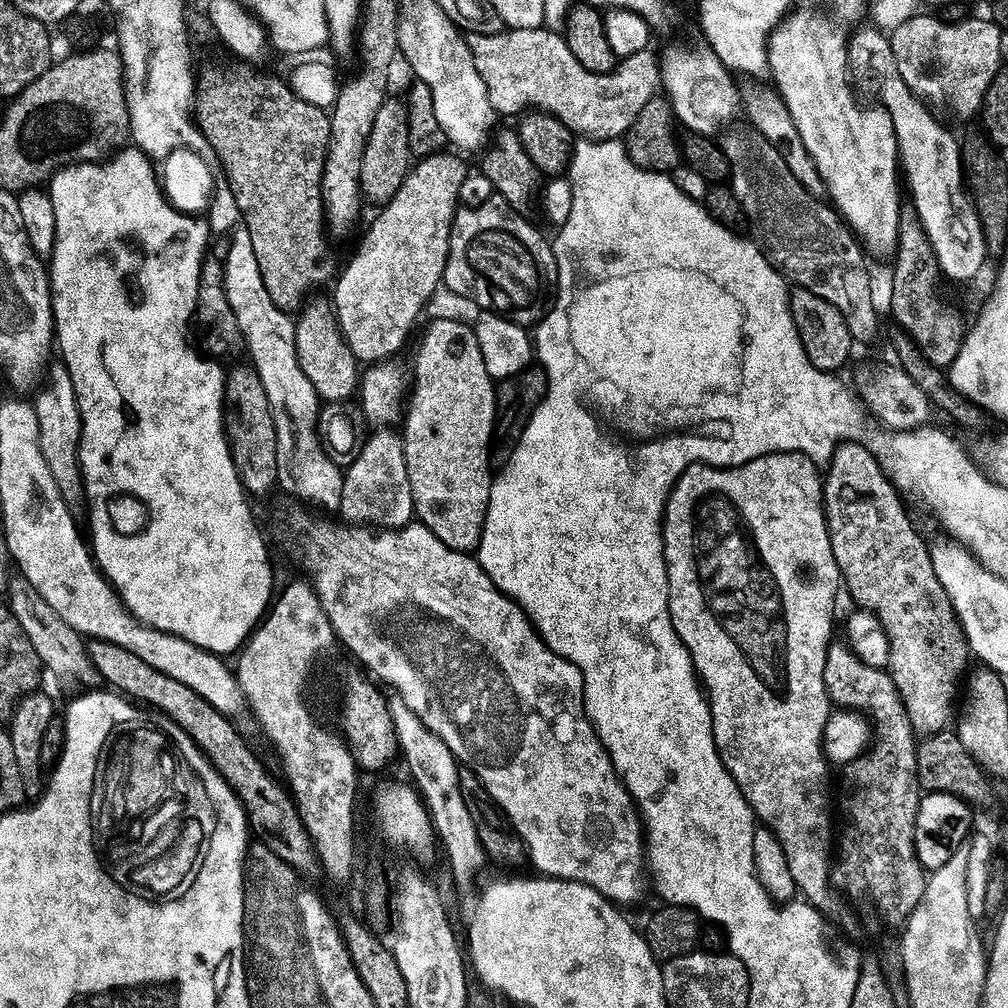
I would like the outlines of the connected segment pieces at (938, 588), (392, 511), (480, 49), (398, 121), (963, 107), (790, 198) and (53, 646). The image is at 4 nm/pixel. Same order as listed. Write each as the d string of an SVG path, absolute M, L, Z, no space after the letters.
M860 443L839 444L822 476L830 550L834 550L834 562L840 571L843 587L852 595L853 605L876 615L888 635L889 662L886 671L892 677L900 701L904 703L904 712L912 723L913 733L921 737L930 736L933 732L945 731L949 727L948 719L953 719L958 704L956 687L961 687L970 653L950 598L942 582L938 582L938 574L934 574L929 541L920 537L915 522L908 517L904 500L896 493L897 485L892 480L893 485L888 481L875 454Z
M380 436L371 446L364 444L358 454L353 455L350 463L343 469L343 474L342 498L338 512L339 515L345 516L343 519L349 525L395 530L413 523L414 509L410 474L404 457L404 445L401 441L388 436Z
M544 26L501 30L494 34L472 34L467 37L467 41L478 66L478 74L482 74L482 82L486 82L490 106L501 117L516 118L525 110L543 110L558 118L574 134L584 134L584 137L591 140L621 139L637 120L646 103L657 95L662 84L660 58L650 48L623 57L605 76L599 76L587 72L578 58L570 54L568 44L559 31L549 30Z
M386 98L374 114L374 126L370 126L370 138L366 138L366 150L362 154L360 167L360 191L363 199L375 206L388 204L394 194L408 177L414 164L414 157L410 150L410 130L408 129L408 105L403 99L392 100Z
M917 14L890 32L903 81L917 100L925 101L937 113L945 112L956 120L968 120L973 115L973 119L981 111L990 82L1001 71L1002 30L991 19L983 19L969 18L951 24L939 15Z
M753 140L725 143L724 149L731 162L730 187L743 208L749 229L752 228L751 235L757 248L766 260L779 270L785 281L799 288L806 288L837 306L838 310L848 317L847 328L855 343L870 341L878 332L878 316L861 243L831 205L810 195L804 189L778 154L778 150Z
M16 574L9 579L6 596L8 596L6 597L8 608L14 614L18 626L22 626L26 638L30 638L30 646L34 646L41 665L47 671L49 668L58 679L65 680L68 684L95 685L92 683L97 682L98 675L88 657L85 637L71 629L66 622L62 622L61 615L34 590L23 576Z

